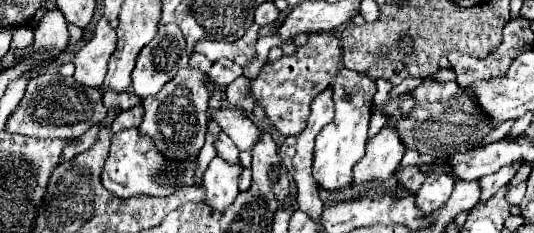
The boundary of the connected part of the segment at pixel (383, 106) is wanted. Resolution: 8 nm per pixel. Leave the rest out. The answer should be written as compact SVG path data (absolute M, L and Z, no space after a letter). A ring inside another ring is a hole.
M440 68L436 74L422 80L420 86L392 98L392 82L378 78L376 80L376 94L372 100L372 112L384 110L384 116L388 122L396 122L396 132L402 140L402 144L408 150L418 150L420 154L430 154L434 158L446 158L458 152L470 152L484 144L484 136L494 130L490 116L482 110L476 112L464 112L464 110L452 110L456 108L454 96L470 96L468 90L460 88L456 82L456 72L452 68ZM414 100L414 110L404 116L400 112L400 102ZM416 116L432 116L428 120L418 120Z

